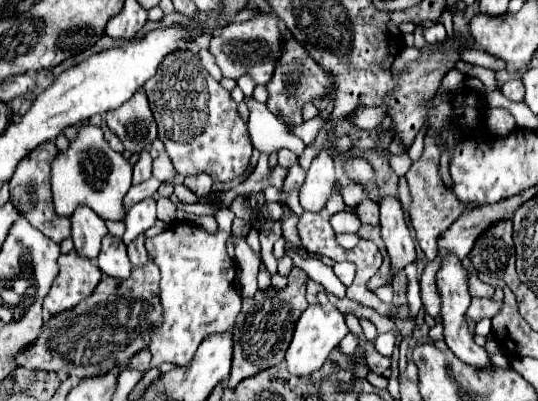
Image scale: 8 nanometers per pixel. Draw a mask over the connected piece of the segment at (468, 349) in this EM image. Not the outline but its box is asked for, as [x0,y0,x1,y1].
[436,255,492,369]

